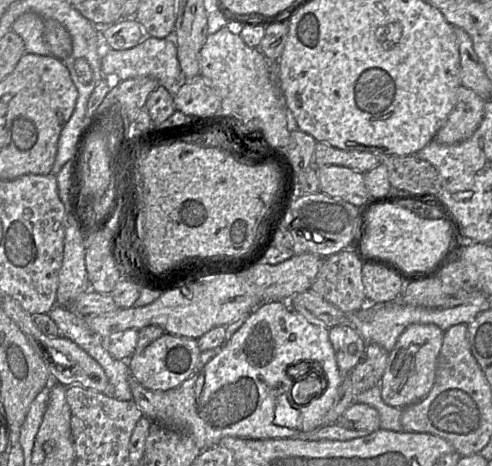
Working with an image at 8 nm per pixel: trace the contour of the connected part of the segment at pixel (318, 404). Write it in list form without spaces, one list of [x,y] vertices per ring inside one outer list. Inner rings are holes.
[[[288,301],[262,302],[248,316],[244,324],[233,334],[230,340],[219,347],[218,354],[201,370],[193,373],[179,386],[167,391],[148,390],[133,376],[128,384],[132,400],[152,422],[168,428],[190,434],[196,445],[205,450],[218,445],[224,437],[248,439],[291,438],[303,432],[310,432],[323,426],[323,418],[331,408],[343,380],[333,346],[329,339],[329,328],[314,317],[304,307],[292,307]],[[289,366],[294,366],[293,376],[303,374],[306,366],[310,371],[320,371],[326,379],[326,388],[317,398],[308,404],[298,406],[291,398],[291,389],[295,380],[287,374]]]

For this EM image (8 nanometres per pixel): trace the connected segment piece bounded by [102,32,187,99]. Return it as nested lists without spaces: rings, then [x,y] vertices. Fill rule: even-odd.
[[[144,32],[144,41],[137,46],[126,50],[114,50],[104,44],[104,55],[102,57],[102,73],[113,81],[123,81],[136,77],[150,77],[164,86],[174,95],[186,83],[187,78],[181,70],[177,47],[172,37],[156,38]]]

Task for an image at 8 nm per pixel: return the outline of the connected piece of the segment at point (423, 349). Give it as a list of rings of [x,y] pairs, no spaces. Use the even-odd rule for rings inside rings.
[[[411,324],[403,331],[389,353],[386,369],[380,380],[381,396],[386,404],[404,409],[429,394],[436,377],[443,337],[444,331],[435,324]]]

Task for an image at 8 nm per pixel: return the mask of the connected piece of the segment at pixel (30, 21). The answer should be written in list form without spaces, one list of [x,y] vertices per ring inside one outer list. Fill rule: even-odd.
[[[27,12],[19,16],[12,25],[12,31],[23,39],[26,53],[51,55],[43,39],[44,19],[37,13]]]

